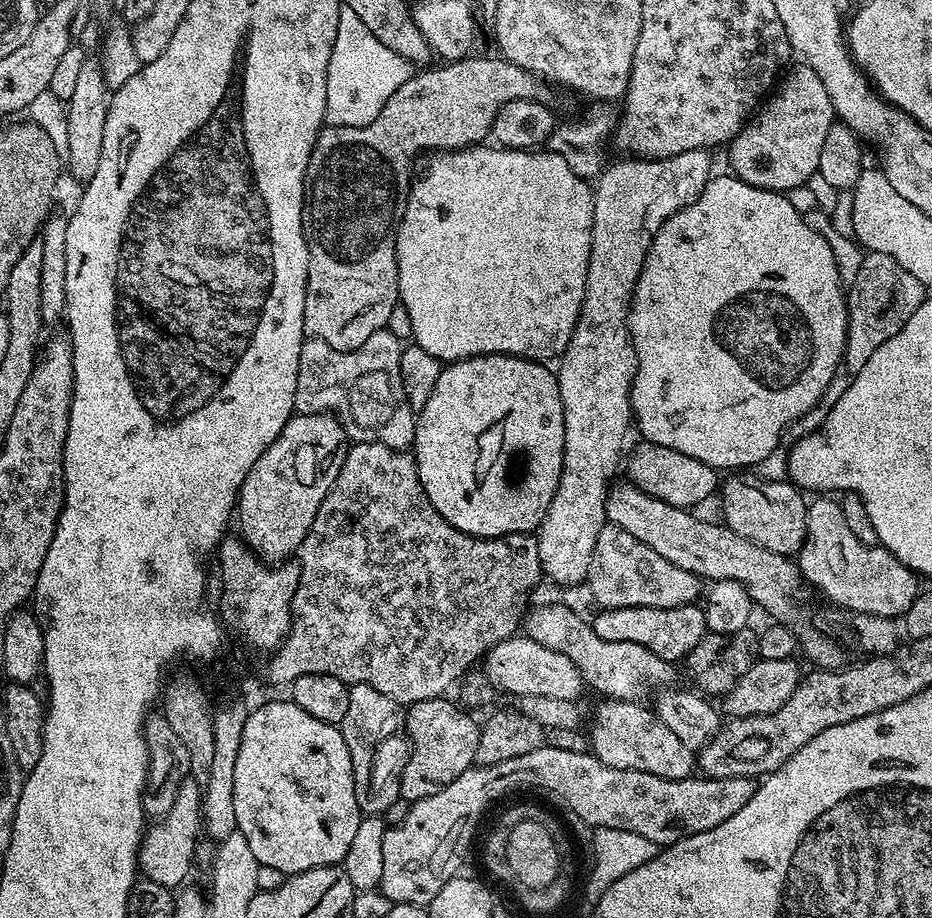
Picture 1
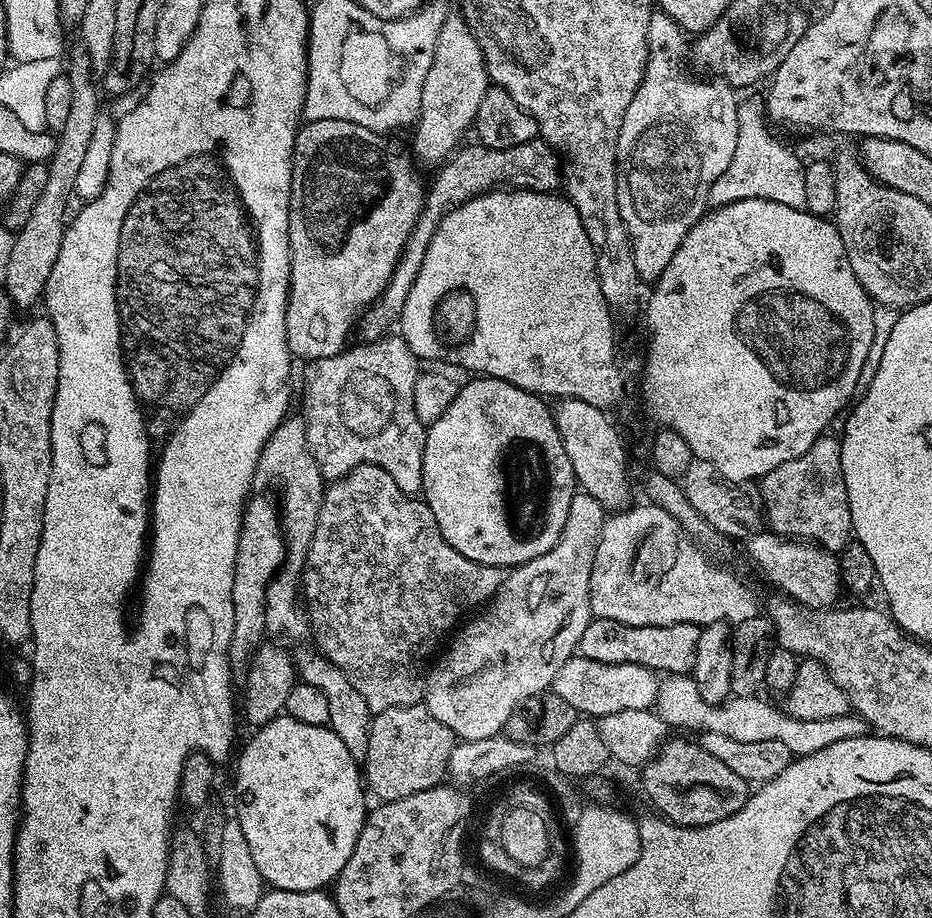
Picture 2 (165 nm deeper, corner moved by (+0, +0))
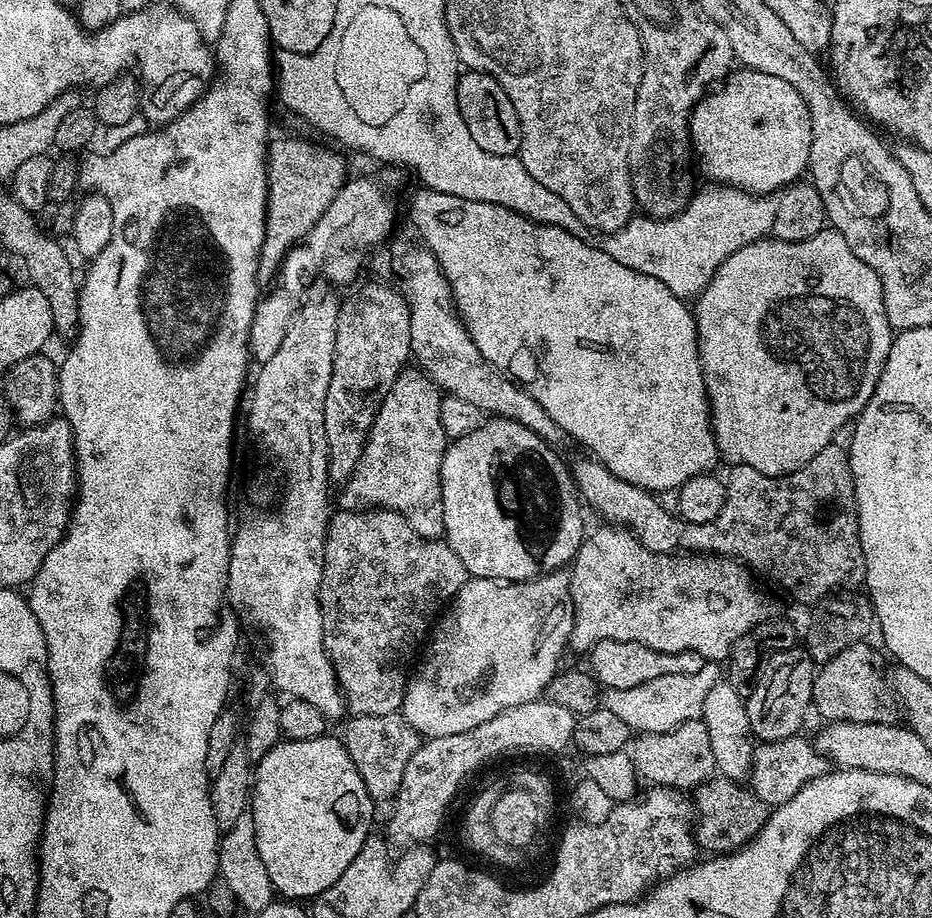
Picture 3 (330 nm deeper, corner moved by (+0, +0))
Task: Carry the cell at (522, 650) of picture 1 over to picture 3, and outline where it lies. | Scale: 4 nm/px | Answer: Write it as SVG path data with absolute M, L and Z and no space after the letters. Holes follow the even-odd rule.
M705 662L698 674L666 674L666 678L653 678L642 686L630 686L630 690L607 689L602 696L602 706L610 714L618 714L633 733L669 732L691 720L703 717L704 703L710 690L721 679L715 663Z

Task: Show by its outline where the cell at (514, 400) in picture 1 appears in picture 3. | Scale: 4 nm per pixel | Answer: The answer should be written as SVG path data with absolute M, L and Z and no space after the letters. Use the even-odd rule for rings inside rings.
M493 416L485 419L484 423L478 426L478 430L470 430L470 434L449 443L442 458L442 474L440 475L442 478L442 514L444 515L443 539L454 550L454 554L458 554L458 558L462 558L462 566L466 566L469 577L481 576L491 580L507 580L509 582L536 580L546 572L561 571L576 559L576 552L586 539L586 531L584 532L585 509L582 507L580 493L576 491L576 484L572 481L569 465L566 460L564 464L563 458L556 451L557 449L548 441L538 434L534 434L534 430L505 416Z

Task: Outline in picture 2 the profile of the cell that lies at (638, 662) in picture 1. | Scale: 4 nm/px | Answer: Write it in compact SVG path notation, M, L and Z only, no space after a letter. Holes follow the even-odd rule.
M665 675L660 680L660 688L656 694L654 711L673 729L693 728L696 734L713 732L726 734L726 738L734 738L738 742L782 742L793 757L809 756L818 750L826 750L826 746L834 746L834 742L842 742L846 738L858 738L869 735L868 723L862 717L849 714L838 718L818 718L803 720L788 715L781 707L768 700L760 700L759 695L732 696L723 704L711 704L698 694L698 686L691 675Z

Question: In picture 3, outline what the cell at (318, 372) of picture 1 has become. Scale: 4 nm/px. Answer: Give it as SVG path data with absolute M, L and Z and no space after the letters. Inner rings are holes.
M405 370L384 396L364 453L352 475L343 481L344 493L339 507L344 510L389 508L402 514L410 526L427 540L438 540L444 534L442 514L442 458L450 438L442 428L440 402L442 393L423 371Z

